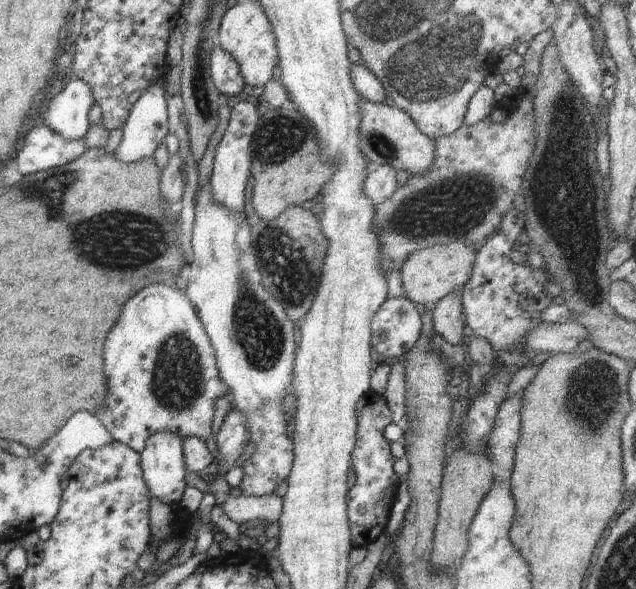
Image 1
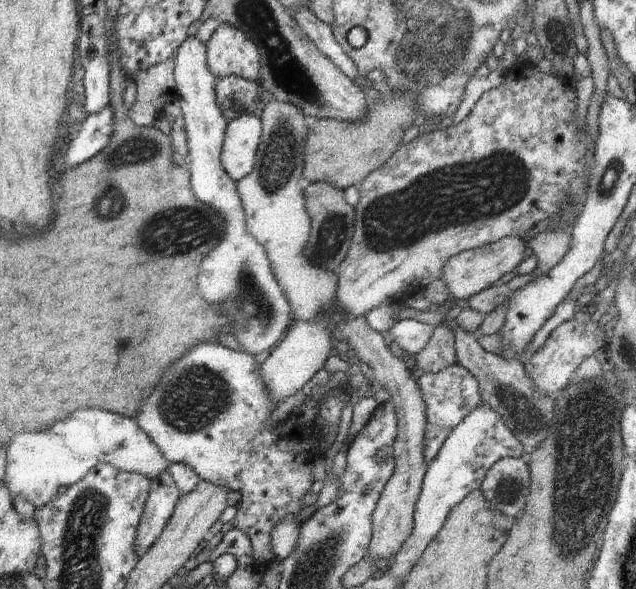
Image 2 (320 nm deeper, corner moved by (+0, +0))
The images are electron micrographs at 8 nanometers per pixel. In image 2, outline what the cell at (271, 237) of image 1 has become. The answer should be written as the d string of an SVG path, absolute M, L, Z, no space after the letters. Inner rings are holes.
M318 181L303 184L305 209L311 220L311 231L308 246L305 247L305 257L313 265L325 268L335 275L339 272L340 264L344 261L350 249L354 231L355 209L346 203L343 190Z

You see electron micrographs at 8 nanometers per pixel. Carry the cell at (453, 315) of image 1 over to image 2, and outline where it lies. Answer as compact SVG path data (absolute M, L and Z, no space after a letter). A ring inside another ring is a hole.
M436 325L431 341L411 357L410 364L422 372L437 373L457 364L455 337L452 330L445 325Z

